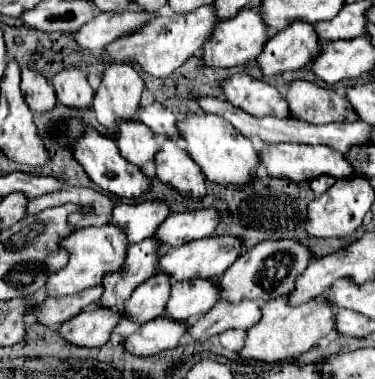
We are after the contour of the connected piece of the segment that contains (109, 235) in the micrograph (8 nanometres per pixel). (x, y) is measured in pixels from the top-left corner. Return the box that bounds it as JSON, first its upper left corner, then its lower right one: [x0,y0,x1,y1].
[46,225,126,297]

